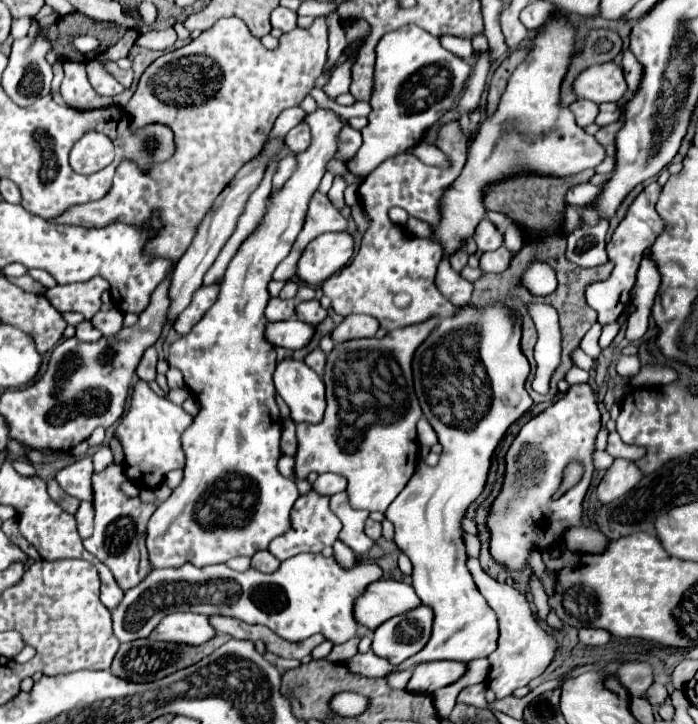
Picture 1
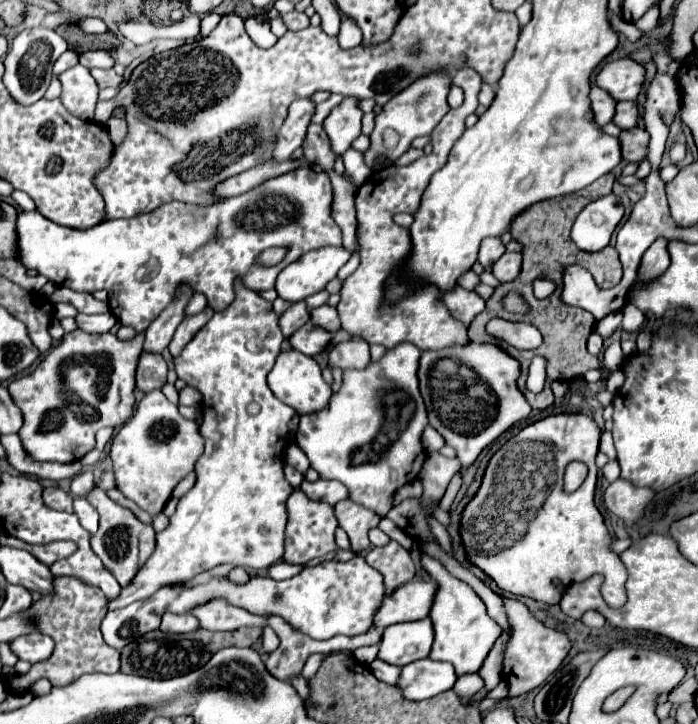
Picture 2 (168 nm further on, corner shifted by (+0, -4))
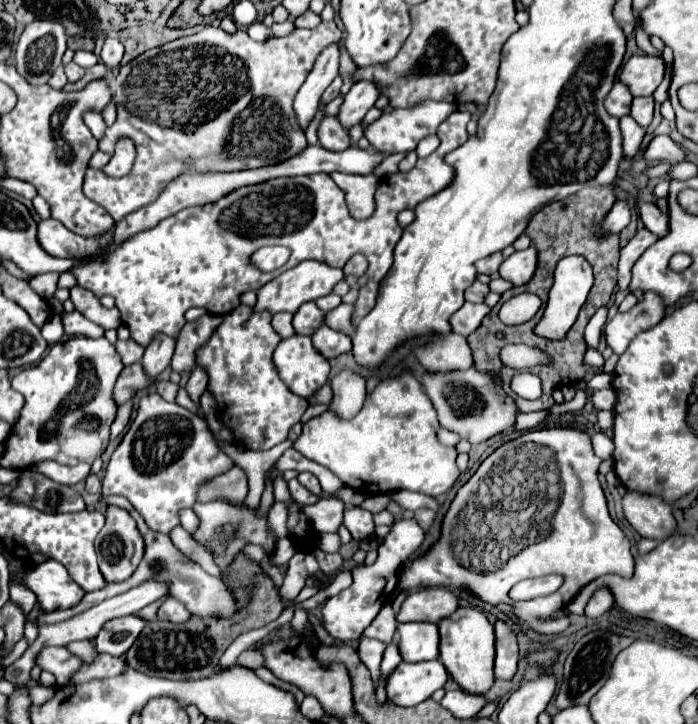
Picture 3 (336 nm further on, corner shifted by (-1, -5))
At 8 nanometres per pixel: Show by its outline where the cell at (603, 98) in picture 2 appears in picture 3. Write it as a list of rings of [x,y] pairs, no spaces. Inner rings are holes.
[[[615,82],[611,92],[605,96],[605,110],[615,118],[623,118],[625,114],[629,114],[631,100],[633,100],[633,96],[625,88],[625,84]]]

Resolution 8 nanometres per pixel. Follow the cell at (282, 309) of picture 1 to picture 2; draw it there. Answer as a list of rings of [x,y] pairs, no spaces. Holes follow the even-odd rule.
[[[292,303],[288,307],[288,311],[280,317],[280,329],[284,333],[284,337],[288,339],[294,331],[298,331],[304,323],[310,321],[310,311],[306,307],[306,303]]]

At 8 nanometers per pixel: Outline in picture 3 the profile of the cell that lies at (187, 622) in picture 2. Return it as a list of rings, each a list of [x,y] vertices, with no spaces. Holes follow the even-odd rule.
[[[167,598],[163,602],[163,606],[159,608],[157,616],[159,616],[159,620],[167,620],[167,622],[173,622],[173,624],[181,624],[181,622],[187,622],[191,618],[189,612],[185,610],[185,606],[175,598]]]

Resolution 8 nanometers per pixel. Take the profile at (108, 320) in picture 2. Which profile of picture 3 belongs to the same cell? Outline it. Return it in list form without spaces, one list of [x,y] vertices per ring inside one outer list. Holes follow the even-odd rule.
[[[77,310],[71,314],[63,316],[63,326],[65,326],[65,334],[67,336],[89,336],[89,338],[97,338],[103,336],[103,328],[85,320]]]

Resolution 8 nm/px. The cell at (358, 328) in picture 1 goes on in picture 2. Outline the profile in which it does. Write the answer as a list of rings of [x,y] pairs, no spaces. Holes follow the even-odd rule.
[[[362,339],[338,343],[330,351],[330,367],[336,367],[340,371],[364,369],[368,363],[370,363],[370,347]]]

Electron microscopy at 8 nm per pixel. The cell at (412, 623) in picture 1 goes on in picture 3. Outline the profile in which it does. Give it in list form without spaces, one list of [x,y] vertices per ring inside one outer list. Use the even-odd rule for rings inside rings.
[[[409,622],[397,626],[399,654],[405,662],[437,660],[439,658],[439,632],[431,622]]]

